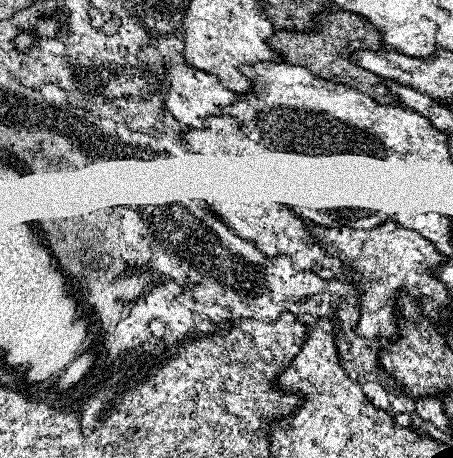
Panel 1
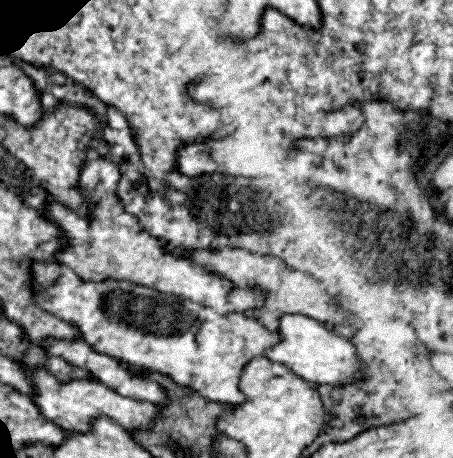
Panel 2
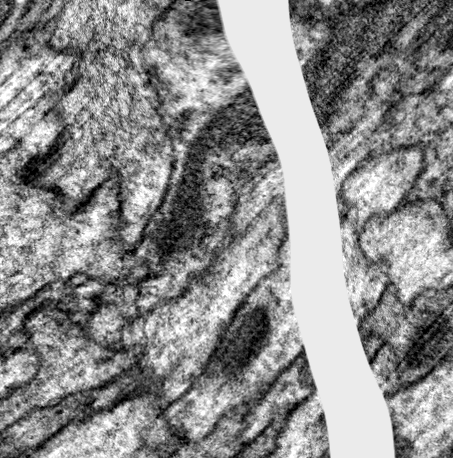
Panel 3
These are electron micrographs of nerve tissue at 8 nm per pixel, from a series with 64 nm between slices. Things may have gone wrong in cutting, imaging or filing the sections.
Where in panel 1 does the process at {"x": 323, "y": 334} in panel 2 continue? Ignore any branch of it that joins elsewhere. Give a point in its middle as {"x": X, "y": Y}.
{"x": 194, "y": 95}

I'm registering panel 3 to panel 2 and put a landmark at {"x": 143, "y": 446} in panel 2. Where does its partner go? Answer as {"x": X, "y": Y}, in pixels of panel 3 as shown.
{"x": 407, "y": 387}

